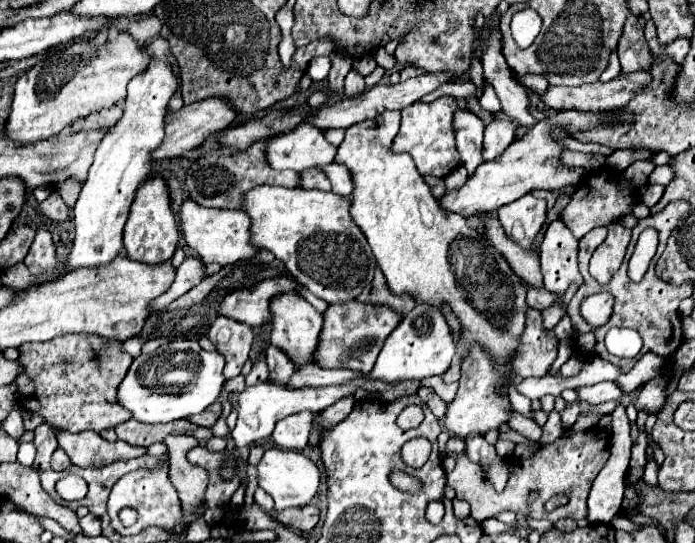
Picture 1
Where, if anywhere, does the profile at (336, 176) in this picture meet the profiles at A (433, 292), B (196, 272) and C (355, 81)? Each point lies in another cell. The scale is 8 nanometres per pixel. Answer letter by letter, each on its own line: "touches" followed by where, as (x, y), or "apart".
A: touches (348, 172)
B: apart
C: apart

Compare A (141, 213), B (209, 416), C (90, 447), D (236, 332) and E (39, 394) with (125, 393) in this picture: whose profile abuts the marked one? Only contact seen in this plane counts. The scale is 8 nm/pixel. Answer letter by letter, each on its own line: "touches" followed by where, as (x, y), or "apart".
A: apart
B: touches (204, 409)
C: apart
D: touches (224, 363)
E: touches (118, 389)

